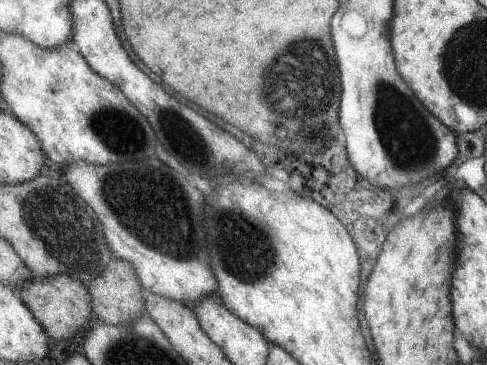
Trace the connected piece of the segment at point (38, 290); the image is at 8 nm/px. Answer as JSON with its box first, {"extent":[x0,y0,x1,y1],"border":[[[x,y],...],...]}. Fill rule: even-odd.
{"extent":[19,275,94,339],"border":[[[52,275],[52,277],[35,277],[32,283],[26,283],[19,289],[23,300],[32,313],[43,324],[46,331],[56,339],[70,339],[76,331],[84,331],[91,326],[94,319],[92,301],[94,301],[88,284],[69,275]]]}

